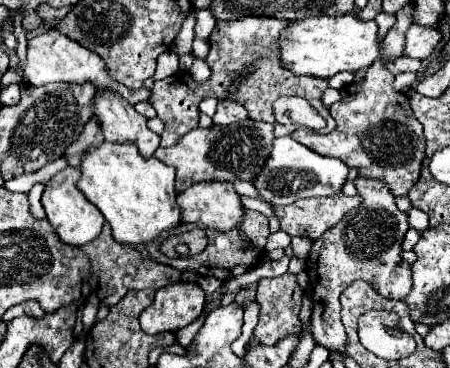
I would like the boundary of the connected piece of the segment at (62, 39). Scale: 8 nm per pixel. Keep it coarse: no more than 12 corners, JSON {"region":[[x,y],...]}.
{"region":[[61,34],[29,40],[23,76],[31,86],[89,82],[129,104],[145,88],[115,84],[101,56]]}

